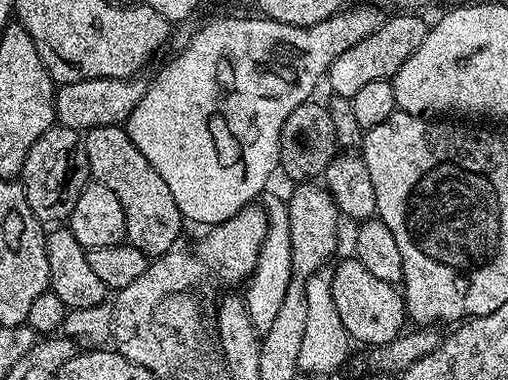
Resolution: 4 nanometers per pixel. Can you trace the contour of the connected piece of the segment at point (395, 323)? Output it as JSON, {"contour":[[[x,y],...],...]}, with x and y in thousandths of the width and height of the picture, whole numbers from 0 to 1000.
{"contour":[[[697,679],[671,687],[648,734],[656,797],[663,803],[663,826],[671,826],[671,858],[679,858],[693,897],[752,911],[780,895],[795,871],[793,850],[803,850],[805,834],[791,766],[780,750],[734,732],[734,721]]]}

